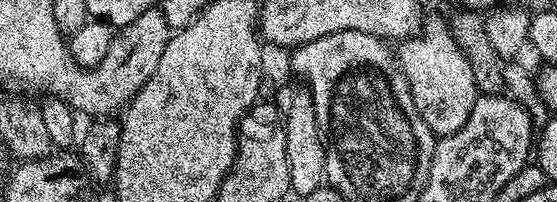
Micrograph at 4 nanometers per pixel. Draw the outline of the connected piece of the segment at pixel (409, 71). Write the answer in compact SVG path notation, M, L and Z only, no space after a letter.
M443 17L432 18L429 22L427 19L421 33L403 39L399 46L395 51L396 61L410 84L410 92L422 120L426 120L437 136L458 132L458 128L462 128L470 117L478 91L474 84L474 72L470 72L470 64L462 48L448 31L447 21Z

